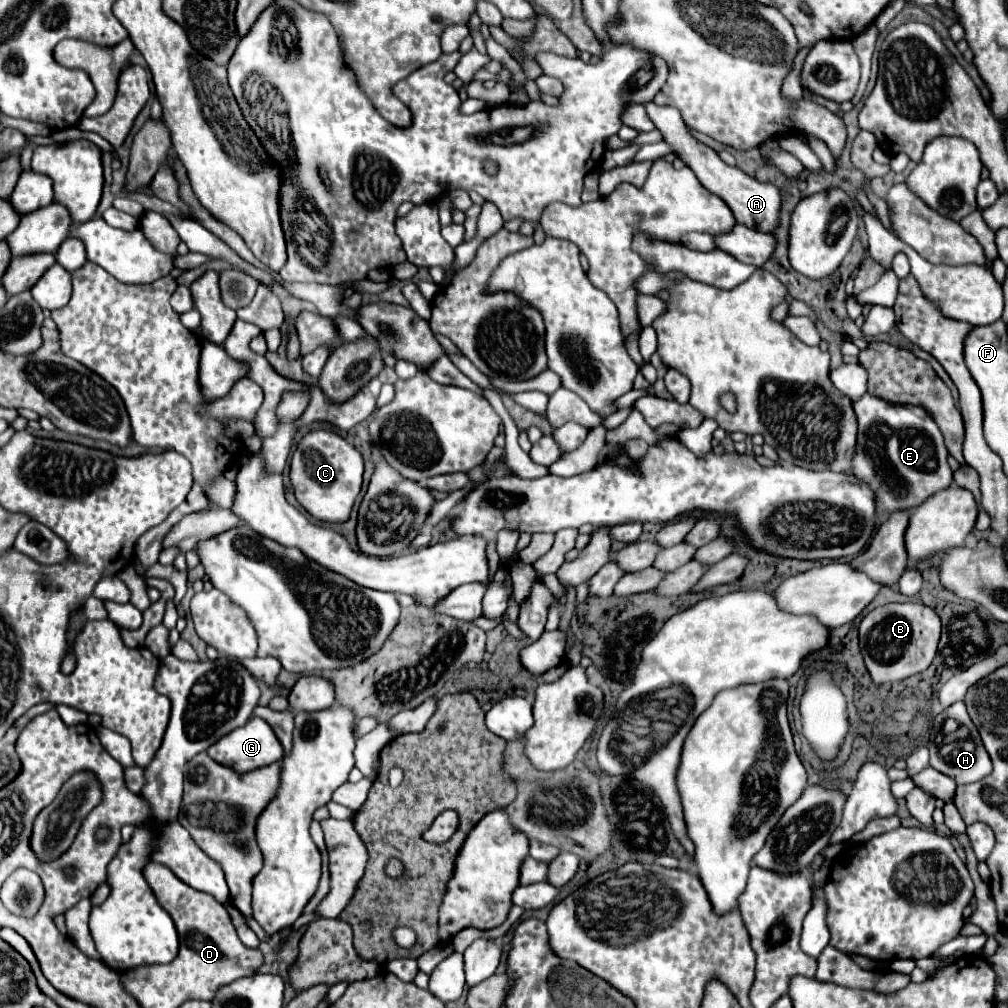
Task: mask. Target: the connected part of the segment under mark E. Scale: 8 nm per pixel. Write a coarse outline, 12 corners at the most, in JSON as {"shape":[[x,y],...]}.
{"shape":[[855,404],[853,474],[877,514],[951,486],[943,436],[919,406]]}

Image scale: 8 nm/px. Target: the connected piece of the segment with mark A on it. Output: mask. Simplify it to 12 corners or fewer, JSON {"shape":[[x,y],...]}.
{"shape":[[645,102],[663,142],[737,224],[771,232],[781,192],[727,166],[677,108]]}

